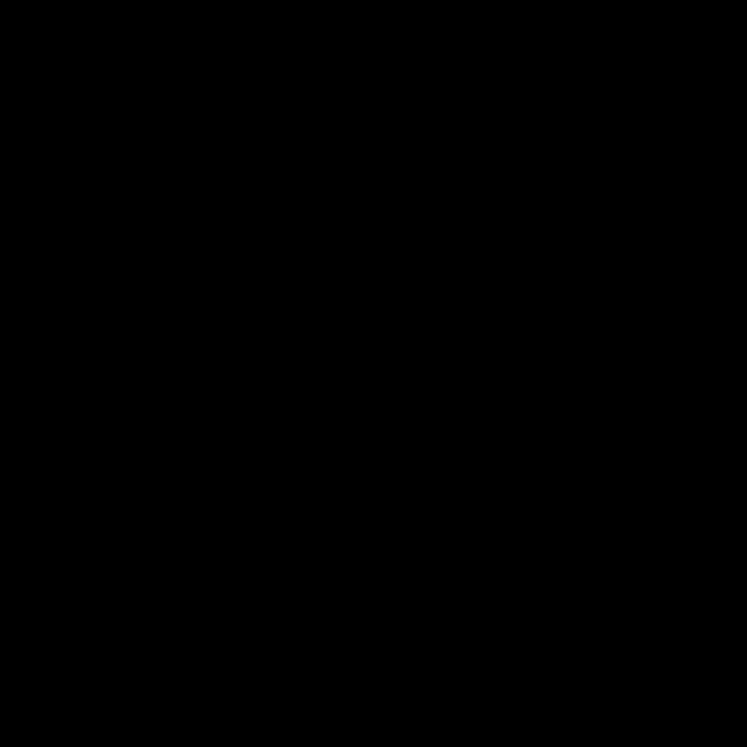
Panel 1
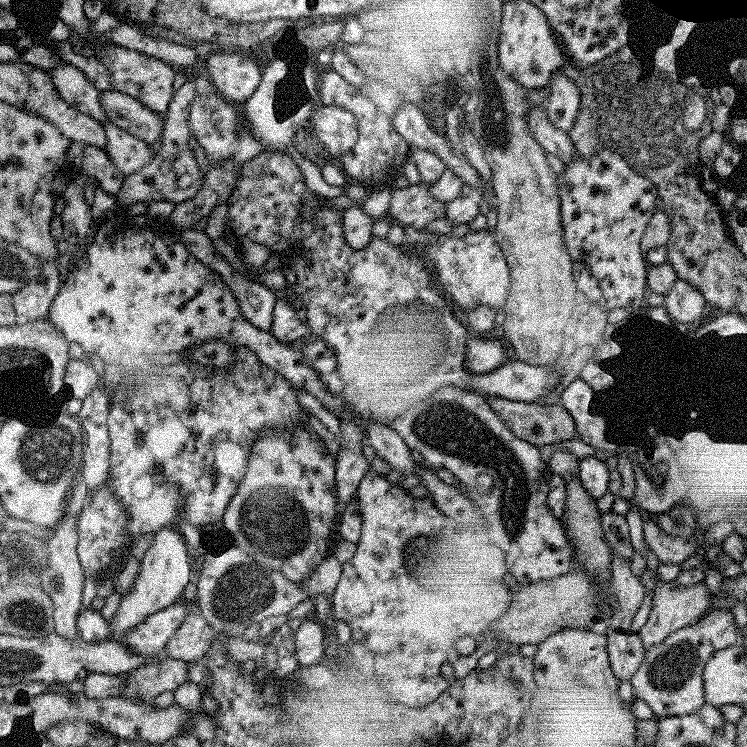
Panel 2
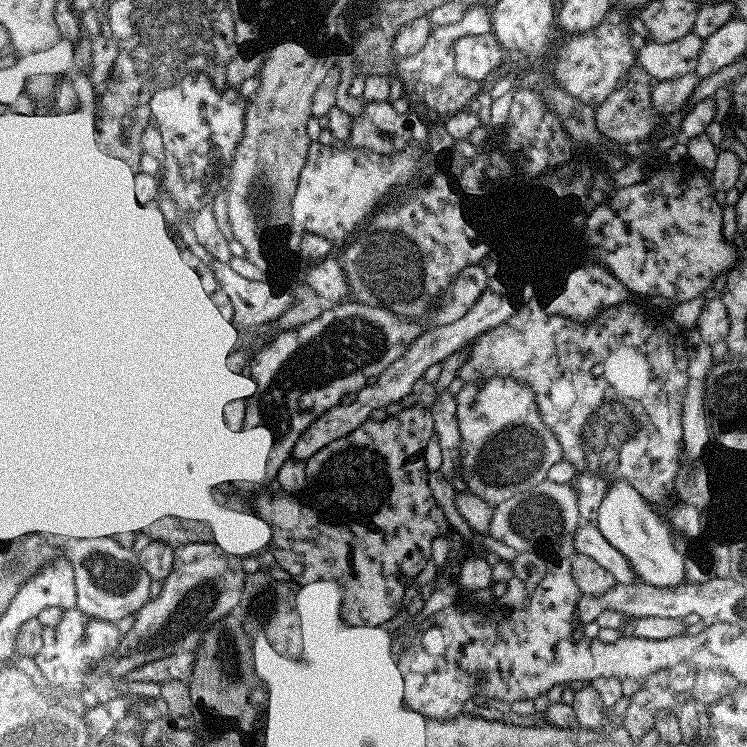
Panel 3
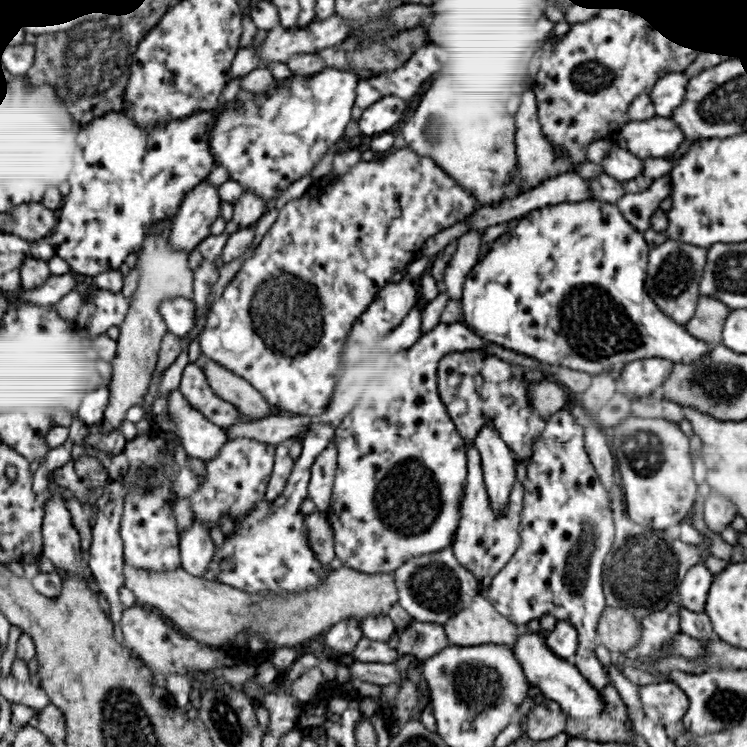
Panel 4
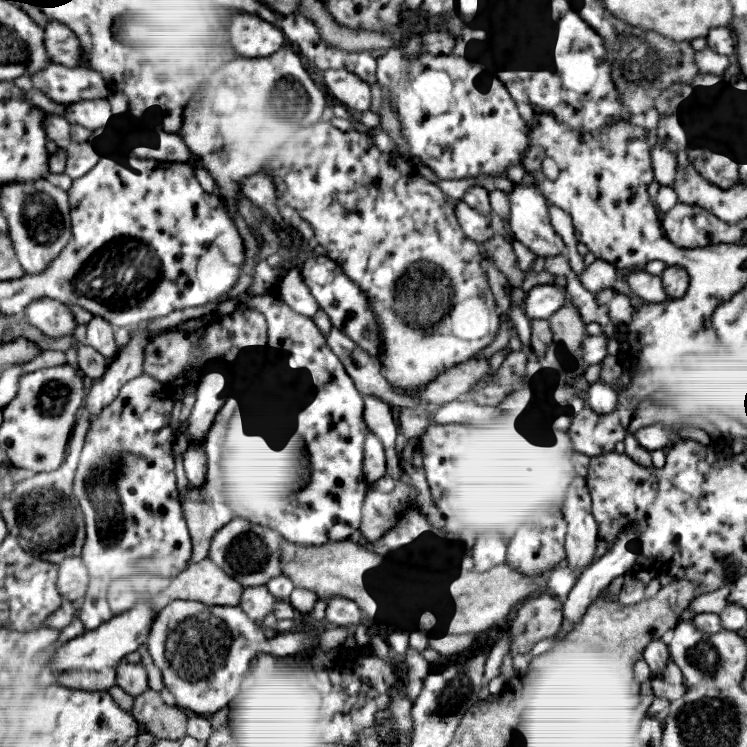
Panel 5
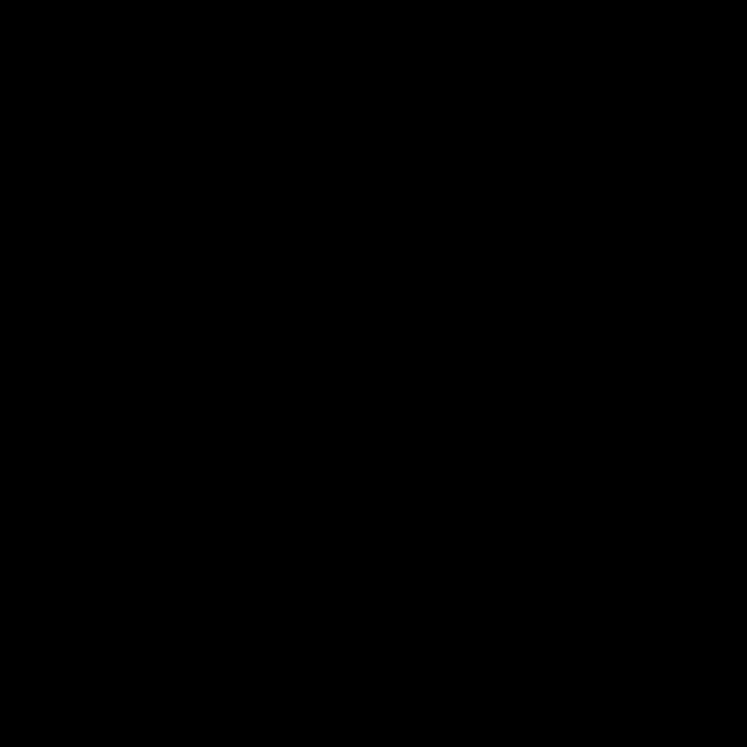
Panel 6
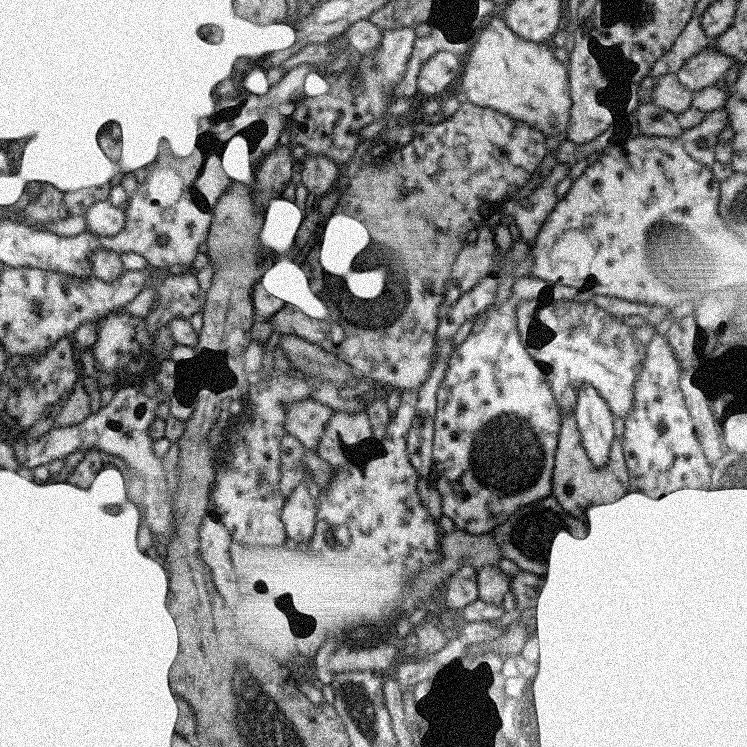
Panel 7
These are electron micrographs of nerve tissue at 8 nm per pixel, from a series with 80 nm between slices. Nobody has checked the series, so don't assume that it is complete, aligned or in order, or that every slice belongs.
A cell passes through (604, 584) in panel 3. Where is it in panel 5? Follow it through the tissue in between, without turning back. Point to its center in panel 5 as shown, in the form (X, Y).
(205, 582)

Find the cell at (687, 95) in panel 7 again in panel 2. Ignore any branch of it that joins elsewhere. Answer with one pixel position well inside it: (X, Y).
(130, 155)

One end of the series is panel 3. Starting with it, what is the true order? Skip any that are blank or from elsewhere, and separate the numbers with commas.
3, 2, 7, 4, 5

